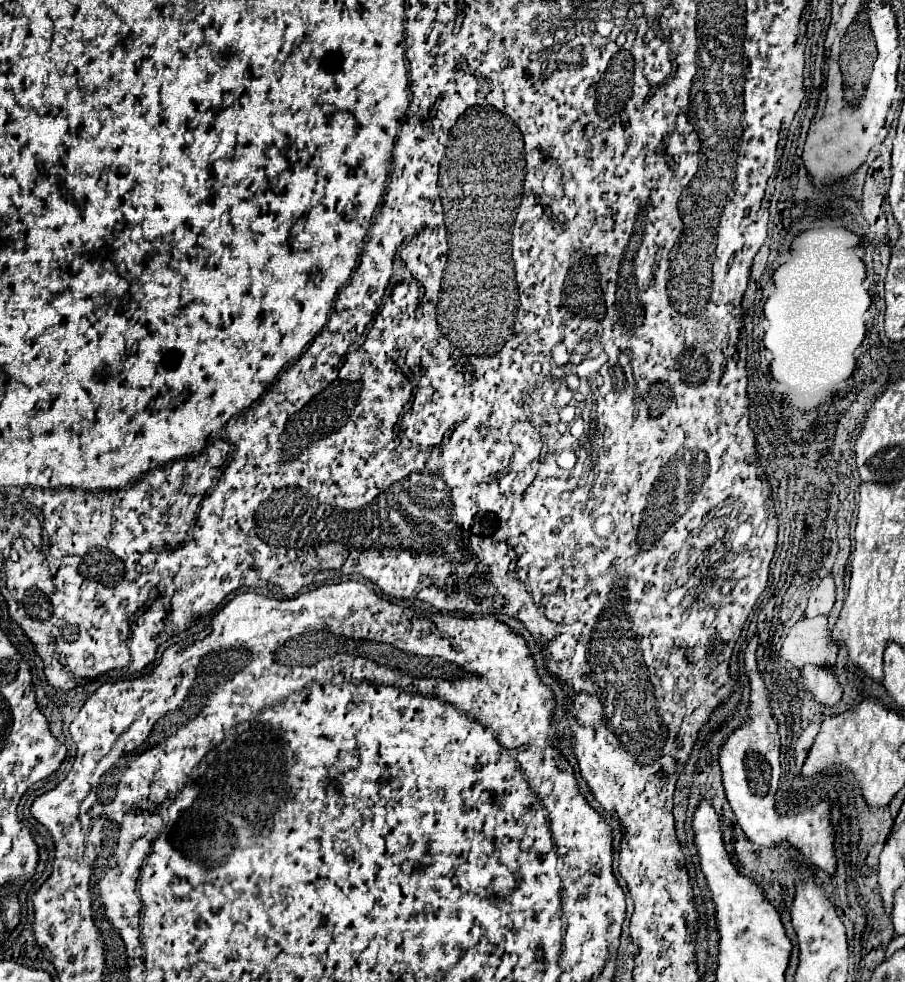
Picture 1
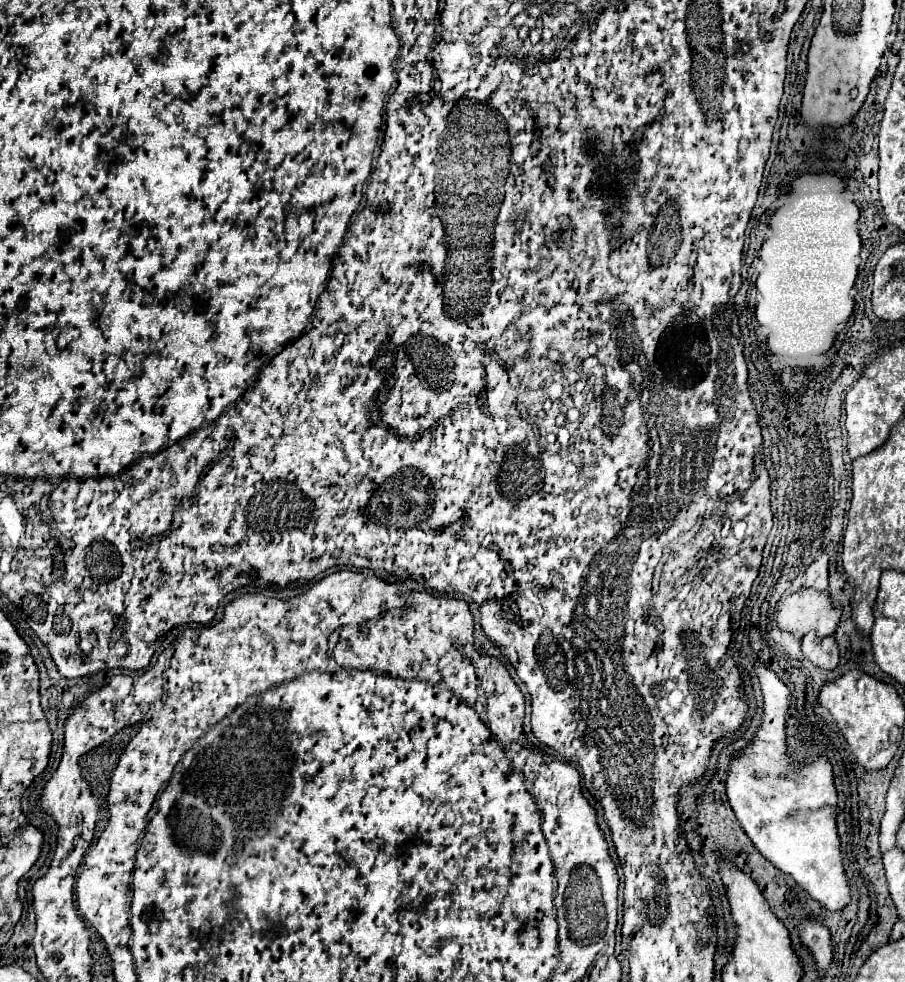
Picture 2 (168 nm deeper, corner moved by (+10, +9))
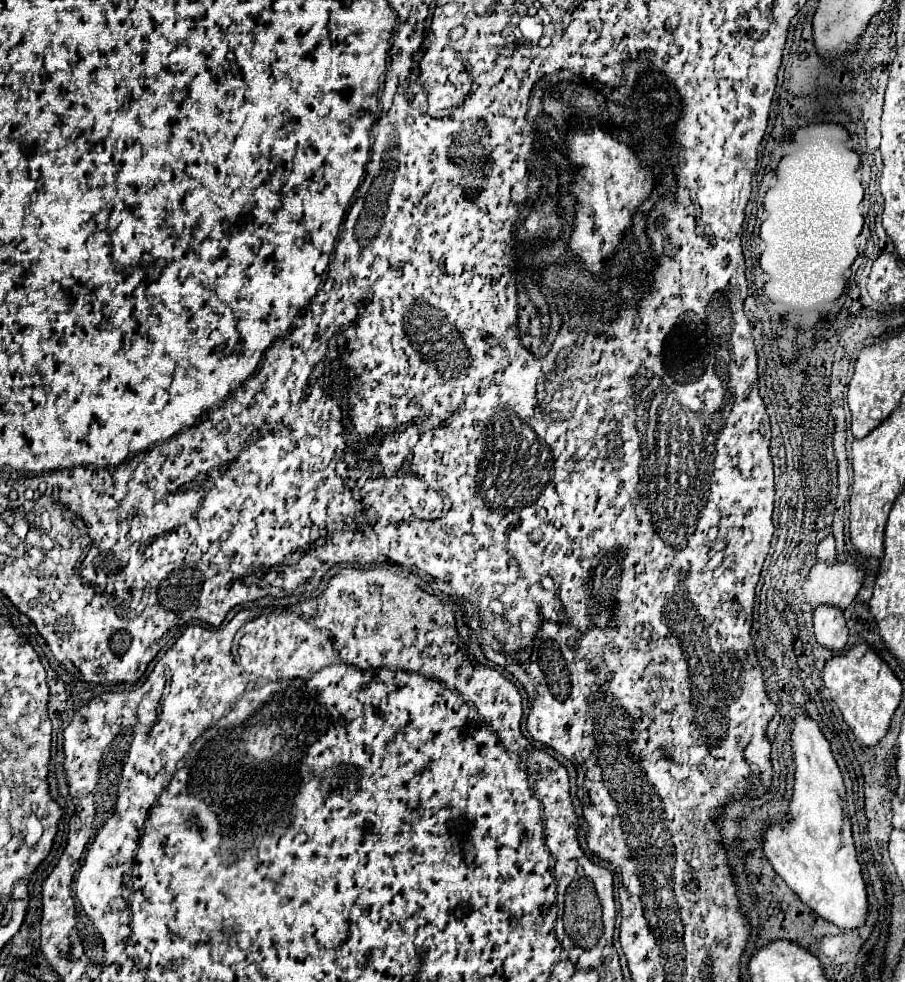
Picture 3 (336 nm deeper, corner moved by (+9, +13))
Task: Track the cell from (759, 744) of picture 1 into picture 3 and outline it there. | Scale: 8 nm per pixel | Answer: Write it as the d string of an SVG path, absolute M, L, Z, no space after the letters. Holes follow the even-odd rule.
M799 710L791 720L791 748L795 760L793 796L785 818L763 826L763 852L775 872L811 910L841 928L859 928L867 916L867 892L845 810L843 776L819 724L805 710Z

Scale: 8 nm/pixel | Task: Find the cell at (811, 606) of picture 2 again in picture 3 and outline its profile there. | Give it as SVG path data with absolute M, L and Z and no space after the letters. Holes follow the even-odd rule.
M849 562L839 564L815 564L801 586L801 594L813 608L829 604L845 610L857 596L865 578L865 570Z

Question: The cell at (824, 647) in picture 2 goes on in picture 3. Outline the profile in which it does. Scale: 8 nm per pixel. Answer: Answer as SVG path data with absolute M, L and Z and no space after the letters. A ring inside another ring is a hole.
M821 606L821 608L815 608L813 612L813 632L815 632L815 640L817 644L841 654L847 646L847 626L845 626L845 618L843 618L843 612L841 610L833 610L831 606Z

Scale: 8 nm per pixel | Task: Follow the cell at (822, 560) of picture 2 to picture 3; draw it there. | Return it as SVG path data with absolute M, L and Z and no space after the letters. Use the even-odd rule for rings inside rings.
M831 534L823 538L821 544L817 546L817 562L825 562L825 564L835 562L835 538Z

